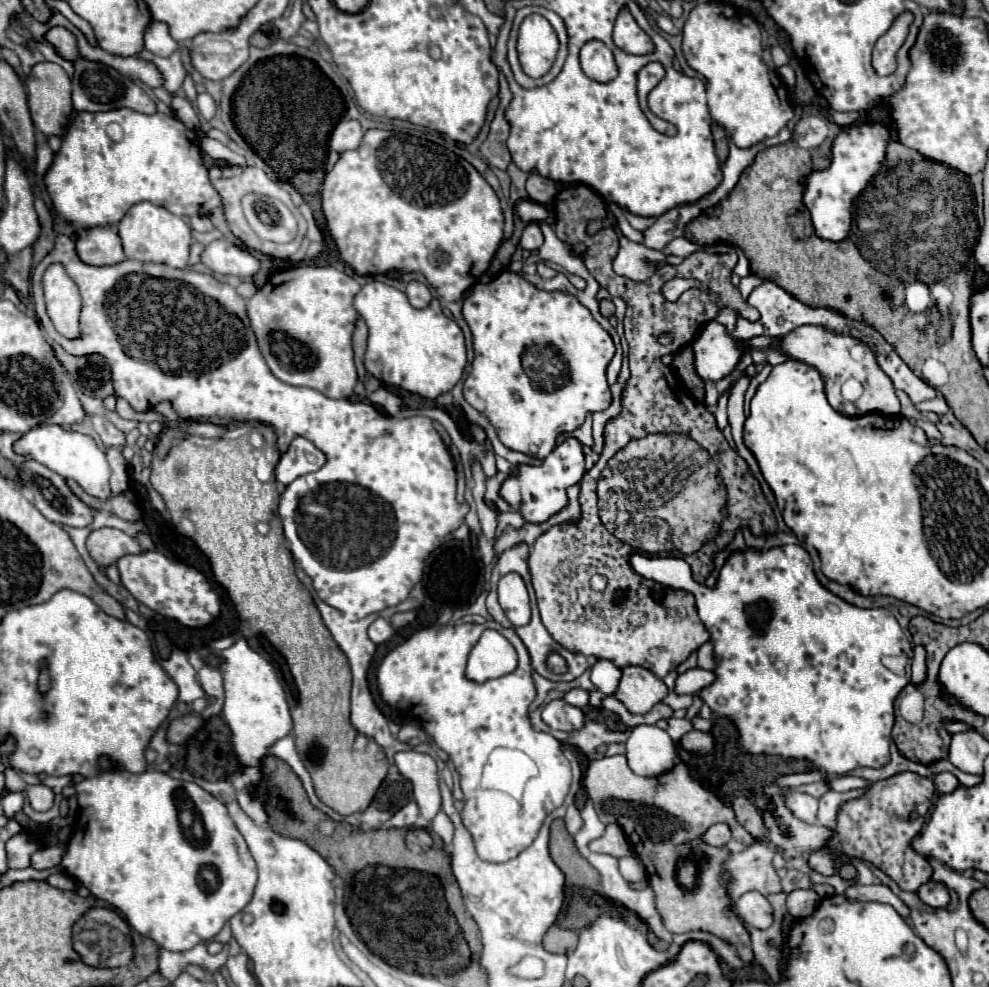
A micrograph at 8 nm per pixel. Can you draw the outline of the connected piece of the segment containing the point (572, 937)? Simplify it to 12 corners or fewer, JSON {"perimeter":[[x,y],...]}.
{"perimeter":[[553,925],[545,949],[565,953],[577,945],[577,933]]}

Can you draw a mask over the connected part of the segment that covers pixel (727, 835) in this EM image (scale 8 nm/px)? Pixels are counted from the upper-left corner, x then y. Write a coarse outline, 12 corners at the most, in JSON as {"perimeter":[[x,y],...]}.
{"perimeter":[[717,823],[703,835],[711,845],[721,847],[731,839],[731,827]]}

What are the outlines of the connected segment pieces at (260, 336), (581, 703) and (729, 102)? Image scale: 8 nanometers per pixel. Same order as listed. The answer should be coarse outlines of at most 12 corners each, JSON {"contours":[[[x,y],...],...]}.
{"contours":[[[335,267],[273,275],[247,301],[289,383],[357,385],[359,283]],[[571,689],[565,693],[565,701],[575,707],[589,703],[589,691]],[[697,3],[683,29],[709,111],[737,147],[777,135],[793,107],[733,5]]]}

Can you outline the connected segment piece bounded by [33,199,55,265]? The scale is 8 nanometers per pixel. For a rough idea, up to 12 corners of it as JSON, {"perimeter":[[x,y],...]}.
{"perimeter":[[41,199],[35,209],[41,235],[33,245],[33,265],[55,247],[53,217]]}

